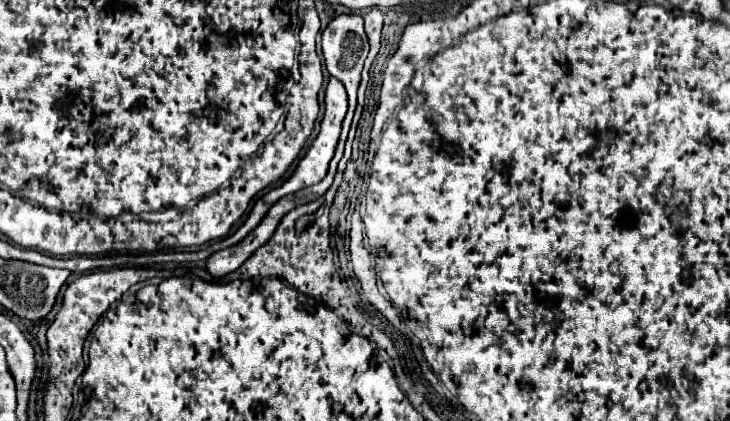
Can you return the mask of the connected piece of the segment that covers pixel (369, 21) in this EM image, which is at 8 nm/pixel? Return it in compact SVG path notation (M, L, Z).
M372 8L370 12L364 14L364 22L366 22L366 34L370 40L374 40L374 44L380 42L380 32L382 32L382 12L378 8Z

